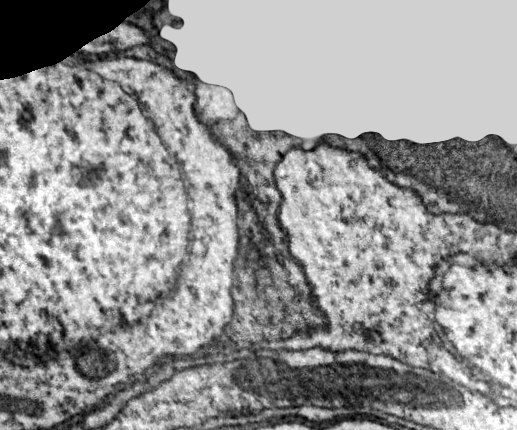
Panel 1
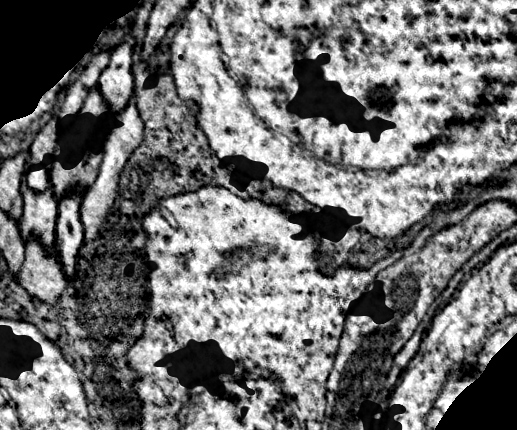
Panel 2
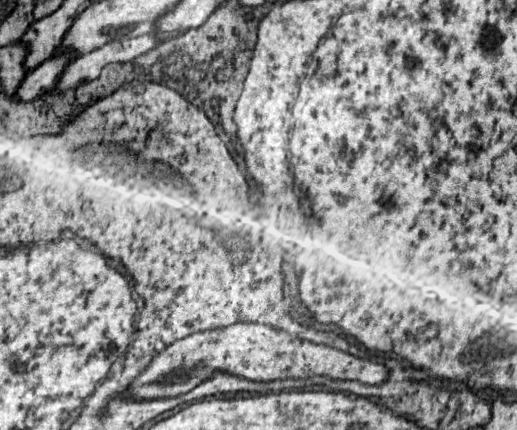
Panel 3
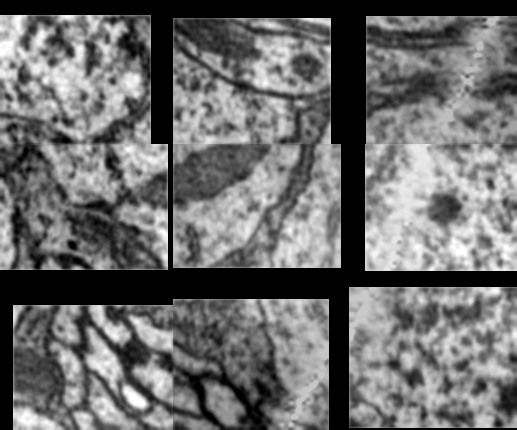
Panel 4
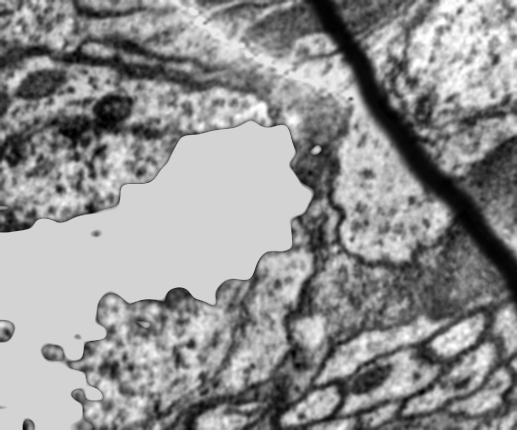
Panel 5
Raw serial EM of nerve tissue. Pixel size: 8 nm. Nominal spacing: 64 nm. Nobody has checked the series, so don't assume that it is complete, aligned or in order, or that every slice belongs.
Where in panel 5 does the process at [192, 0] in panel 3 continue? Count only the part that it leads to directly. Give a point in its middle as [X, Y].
[319, 404]

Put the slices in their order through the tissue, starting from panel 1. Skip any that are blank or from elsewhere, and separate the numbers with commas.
1, 5, 2, 4, 3

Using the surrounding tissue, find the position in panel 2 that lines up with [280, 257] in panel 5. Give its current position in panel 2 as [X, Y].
[254, 141]

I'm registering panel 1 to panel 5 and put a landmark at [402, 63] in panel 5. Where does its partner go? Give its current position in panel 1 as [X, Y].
[435, 327]

